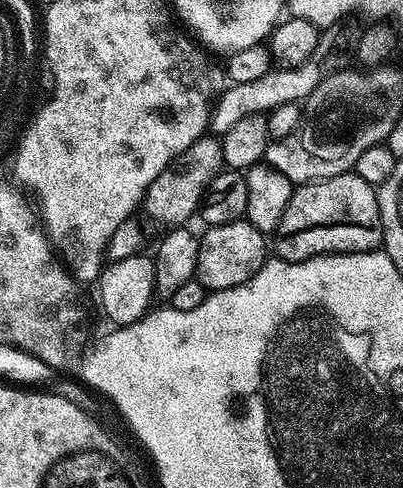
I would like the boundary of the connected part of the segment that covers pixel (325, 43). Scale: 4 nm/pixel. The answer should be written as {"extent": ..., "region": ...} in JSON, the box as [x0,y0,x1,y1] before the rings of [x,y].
{"extent":[209,28,350,137],"region":[[[337,28],[323,30],[319,34],[316,49],[312,51],[312,56],[298,66],[296,70],[274,67],[253,81],[231,84],[227,90],[225,88],[217,96],[211,110],[209,130],[215,136],[221,137],[246,116],[267,114],[280,105],[300,103],[309,99],[322,80],[347,66],[346,61],[347,59],[349,61],[350,57],[347,52],[346,54],[338,53],[338,33]]]}

